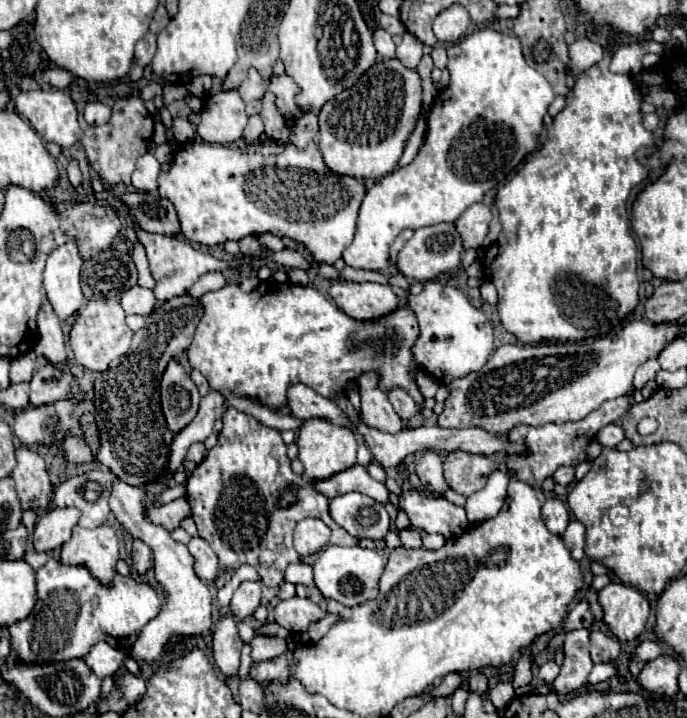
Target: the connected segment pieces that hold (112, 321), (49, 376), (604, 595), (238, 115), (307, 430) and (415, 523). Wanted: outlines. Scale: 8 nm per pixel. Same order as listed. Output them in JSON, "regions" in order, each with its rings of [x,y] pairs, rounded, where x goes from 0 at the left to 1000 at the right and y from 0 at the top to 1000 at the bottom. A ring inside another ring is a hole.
{"regions":[[[[143,416],[128,419],[125,428],[114,436],[111,450],[102,461],[102,483],[111,494],[111,503],[134,517],[154,517],[154,508],[189,489],[192,478],[192,458],[183,453],[183,436],[175,425],[175,419],[160,416]]],[[[73,506],[55,514],[44,531],[44,564],[82,561],[82,556],[93,553],[119,556],[119,547],[108,545],[108,522],[99,514],[84,514]]],[[[891,809],[870,826],[870,834],[873,834],[873,843],[879,848],[879,868],[888,873],[888,879],[902,893],[926,893],[929,884],[937,879],[940,862],[946,857],[946,840],[943,840],[940,829],[934,823],[911,815],[911,812]]],[[[344,124],[317,127],[297,138],[288,171],[288,188],[303,199],[335,202],[352,194],[361,171],[358,143]]],[[[448,584],[443,586],[443,592],[434,600],[434,639],[443,648],[443,659],[454,667],[454,670],[469,670],[483,664],[486,659],[504,656],[507,650],[518,648],[518,628],[521,628],[521,614],[518,606],[504,597],[504,595],[489,595],[483,589],[477,589],[475,584]]],[[[588,684],[588,689],[582,692],[582,706],[594,714],[600,734],[606,737],[617,737],[620,742],[640,742],[649,751],[667,748],[681,737],[681,726],[678,726],[678,712],[675,706],[667,706],[661,701],[652,701],[649,695],[626,695],[617,687],[608,684]]]]}

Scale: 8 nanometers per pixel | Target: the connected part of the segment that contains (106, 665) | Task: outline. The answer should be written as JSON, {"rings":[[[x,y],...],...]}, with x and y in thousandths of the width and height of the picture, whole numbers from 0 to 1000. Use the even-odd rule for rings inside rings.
{"rings":[[[146,893],[146,896],[140,896],[140,898],[134,901],[134,907],[122,915],[122,921],[128,923],[128,929],[131,929],[146,946],[151,946],[151,943],[163,943],[163,940],[172,935],[175,923],[180,921],[180,907],[160,901],[154,893]]]}

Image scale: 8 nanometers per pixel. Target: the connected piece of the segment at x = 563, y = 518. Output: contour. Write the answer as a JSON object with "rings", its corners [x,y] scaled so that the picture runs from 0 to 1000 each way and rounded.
{"rings":[[[801,692],[801,695],[795,695],[795,701],[789,703],[789,723],[792,723],[795,734],[798,734],[803,742],[818,745],[821,737],[827,734],[830,714],[827,714],[824,703],[821,703],[812,692]]]}

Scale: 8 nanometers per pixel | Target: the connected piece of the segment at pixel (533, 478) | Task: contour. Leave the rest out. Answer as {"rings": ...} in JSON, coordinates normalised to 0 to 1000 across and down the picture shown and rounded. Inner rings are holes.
{"rings":[[[905,550],[900,556],[891,556],[885,561],[879,561],[873,570],[862,572],[859,578],[853,578],[850,584],[838,586],[838,589],[795,589],[789,595],[774,595],[774,592],[751,592],[742,603],[739,611],[745,614],[763,614],[769,617],[769,623],[774,623],[774,634],[763,634],[763,639],[739,639],[739,650],[745,656],[745,664],[754,670],[763,670],[774,678],[786,678],[789,670],[795,664],[803,664],[806,656],[815,648],[833,648],[838,650],[841,645],[847,645],[856,634],[853,634],[853,623],[859,620],[859,614],[868,609],[868,603],[885,592],[885,589],[897,589],[902,586],[902,581],[914,572],[917,567],[917,550]]]}

